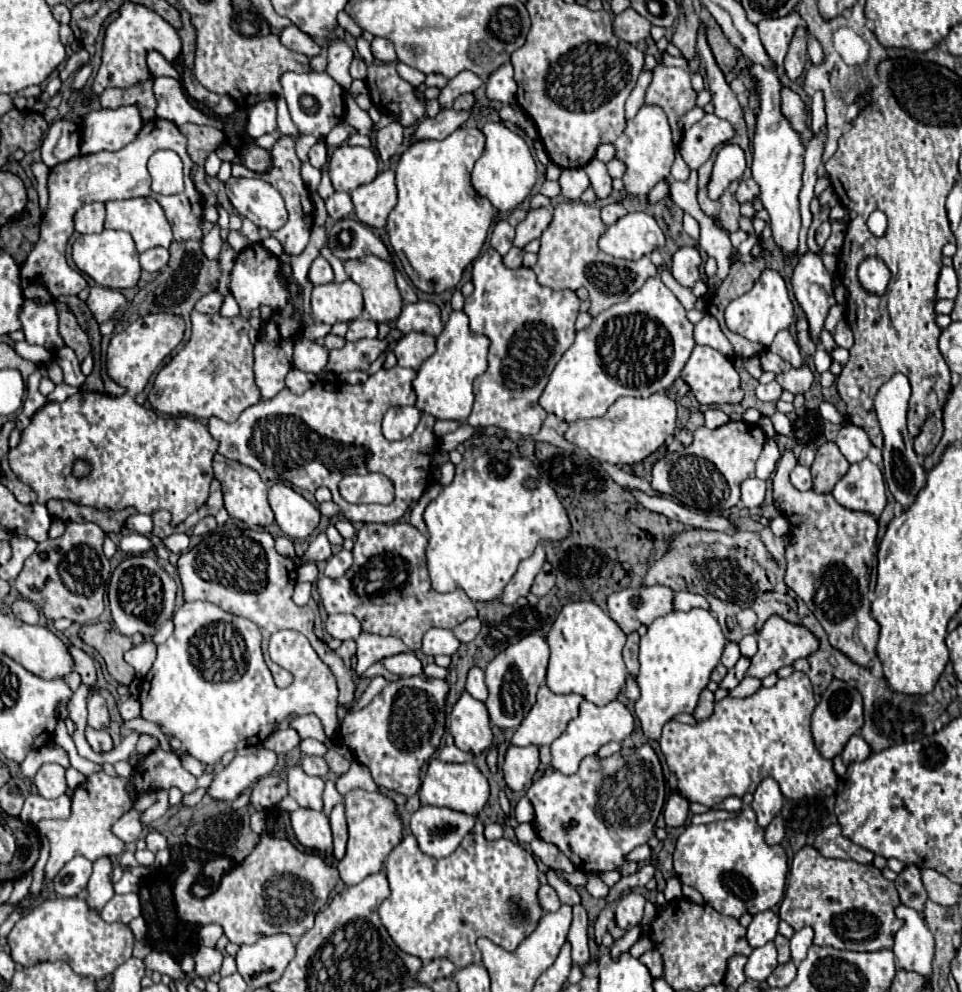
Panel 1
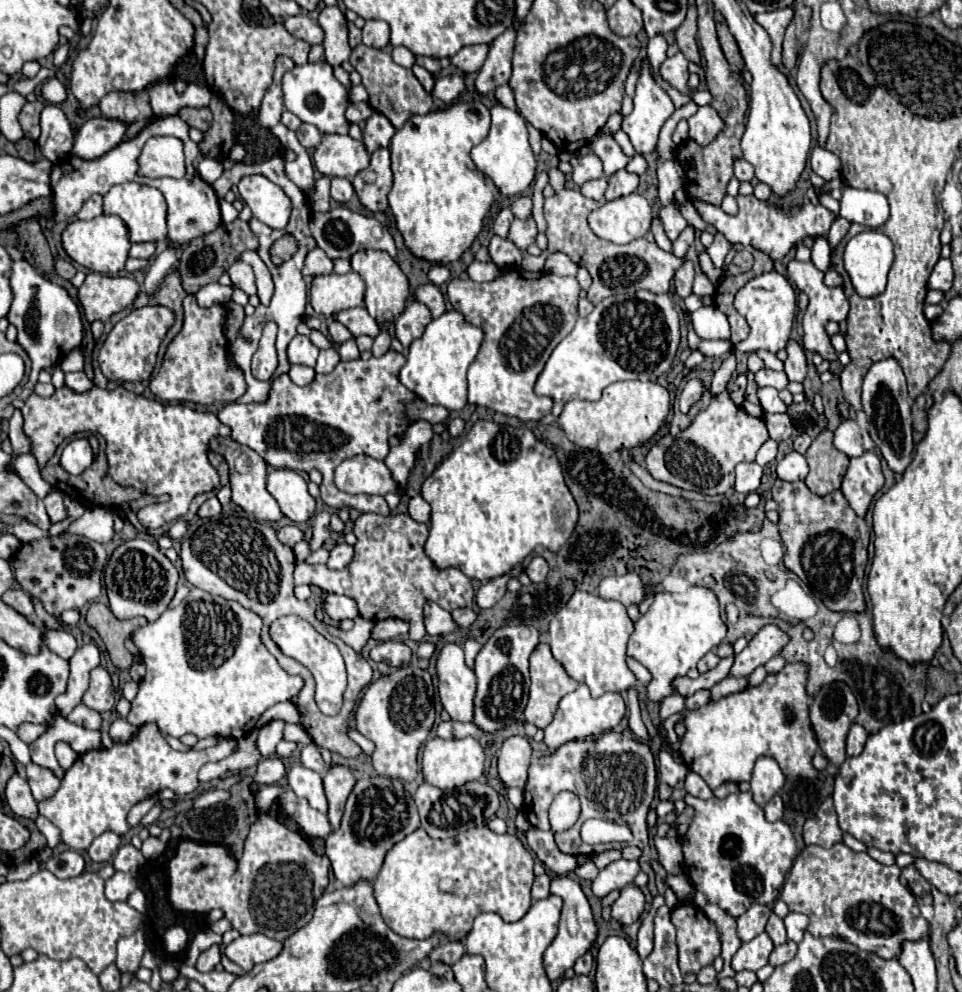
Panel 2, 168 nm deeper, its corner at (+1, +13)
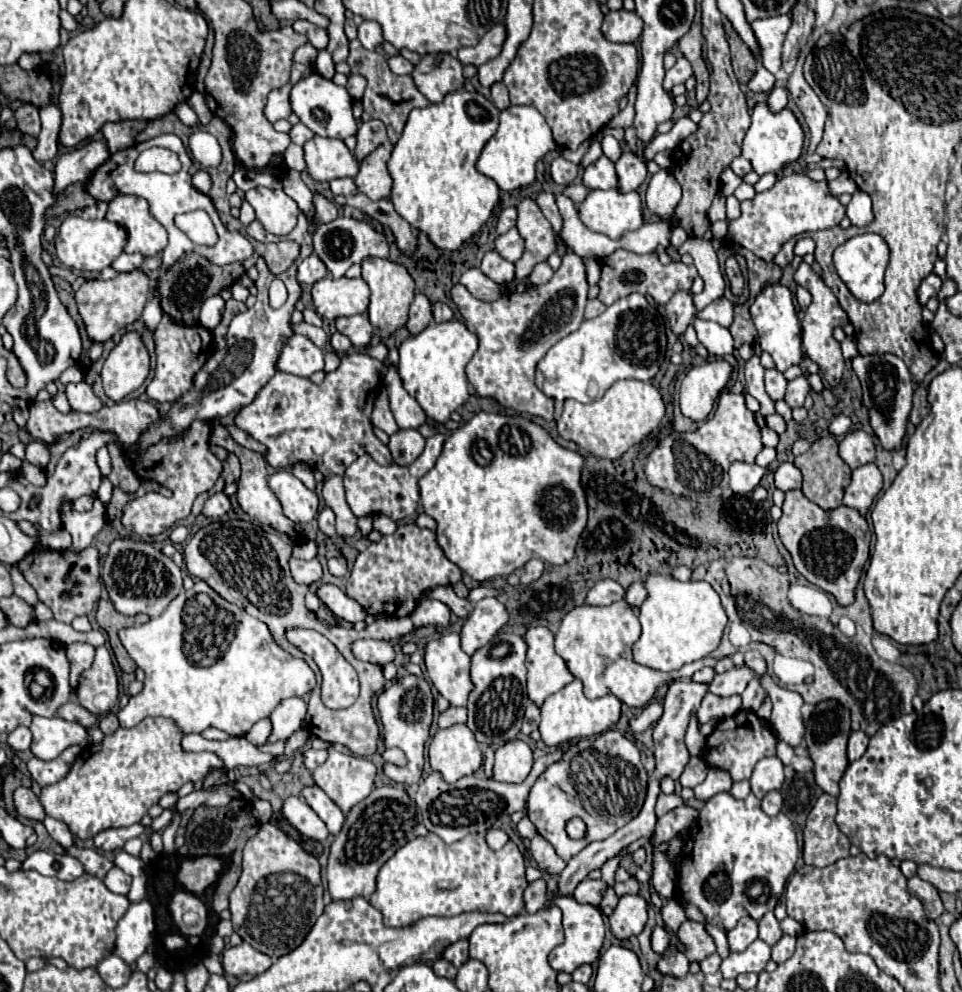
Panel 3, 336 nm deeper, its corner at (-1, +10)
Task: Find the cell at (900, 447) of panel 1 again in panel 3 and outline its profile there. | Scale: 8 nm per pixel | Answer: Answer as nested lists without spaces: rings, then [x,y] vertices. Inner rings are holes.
[[[868,355],[868,357],[854,357],[852,369],[860,379],[862,385],[862,403],[868,409],[870,425],[886,451],[896,451],[902,445],[906,435],[908,415],[912,409],[912,377],[904,365],[904,361],[896,355]]]

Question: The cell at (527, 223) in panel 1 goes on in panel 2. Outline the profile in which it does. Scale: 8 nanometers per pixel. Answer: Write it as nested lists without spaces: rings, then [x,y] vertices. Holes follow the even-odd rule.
[[[516,218],[512,222],[512,226],[510,226],[508,240],[514,242],[518,246],[518,250],[526,252],[526,248],[536,242],[536,234],[538,234],[538,230],[536,230],[534,218],[528,218],[528,220],[518,220]]]

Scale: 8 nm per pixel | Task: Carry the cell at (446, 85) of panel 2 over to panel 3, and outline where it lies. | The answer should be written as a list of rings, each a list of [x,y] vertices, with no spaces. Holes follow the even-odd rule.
[[[452,53],[424,55],[414,67],[414,83],[430,103],[440,103],[448,93],[464,87],[462,63]]]

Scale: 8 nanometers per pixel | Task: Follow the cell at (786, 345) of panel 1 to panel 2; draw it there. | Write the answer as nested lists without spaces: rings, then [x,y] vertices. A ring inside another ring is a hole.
[[[790,340],[786,352],[788,352],[788,360],[784,362],[784,372],[788,374],[788,380],[802,382],[806,378],[806,356],[804,356],[802,346],[798,342]]]

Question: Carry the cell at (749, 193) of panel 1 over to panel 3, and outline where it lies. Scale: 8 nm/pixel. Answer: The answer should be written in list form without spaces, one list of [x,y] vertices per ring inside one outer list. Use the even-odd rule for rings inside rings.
[[[736,157],[736,159],[730,163],[730,169],[732,169],[738,177],[744,177],[746,173],[752,171],[752,165],[750,165],[750,161],[744,159],[744,157]]]

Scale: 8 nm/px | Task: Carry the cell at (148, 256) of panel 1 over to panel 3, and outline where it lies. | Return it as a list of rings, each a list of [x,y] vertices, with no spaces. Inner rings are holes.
[[[122,253],[122,255],[112,263],[112,267],[114,267],[116,271],[120,271],[120,273],[130,273],[130,271],[138,269],[138,267],[142,265],[142,261],[144,261],[144,255],[142,255],[142,253]]]

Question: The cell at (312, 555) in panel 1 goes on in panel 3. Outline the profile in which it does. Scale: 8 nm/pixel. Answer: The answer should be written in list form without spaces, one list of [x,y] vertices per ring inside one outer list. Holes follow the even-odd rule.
[[[324,507],[320,513],[318,513],[318,527],[324,535],[328,537],[334,537],[336,531],[334,531],[334,513],[330,507]]]

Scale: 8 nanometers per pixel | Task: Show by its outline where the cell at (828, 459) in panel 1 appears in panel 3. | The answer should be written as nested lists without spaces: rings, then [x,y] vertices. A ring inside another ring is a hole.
[[[828,435],[828,437],[820,437],[818,441],[812,443],[812,447],[794,459],[796,467],[802,471],[804,475],[804,485],[802,485],[802,493],[814,501],[816,505],[820,505],[822,509],[836,509],[842,505],[842,495],[844,495],[844,487],[850,483],[850,467],[840,459],[838,455],[838,441]]]

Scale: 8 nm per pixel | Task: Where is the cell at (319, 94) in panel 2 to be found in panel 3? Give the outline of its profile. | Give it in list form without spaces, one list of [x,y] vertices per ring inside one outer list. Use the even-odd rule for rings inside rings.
[[[312,71],[308,77],[300,79],[290,91],[292,111],[300,117],[300,121],[320,137],[334,137],[346,139],[356,135],[356,119],[352,117],[352,97],[348,95],[346,87],[336,85],[334,81],[322,77],[320,73]]]

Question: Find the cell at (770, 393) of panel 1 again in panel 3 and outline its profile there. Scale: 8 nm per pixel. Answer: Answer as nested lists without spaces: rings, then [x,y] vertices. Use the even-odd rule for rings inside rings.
[[[766,369],[766,375],[764,375],[764,381],[766,381],[766,391],[768,395],[778,401],[778,399],[784,399],[784,393],[786,393],[786,379],[784,375],[778,371],[778,369]]]

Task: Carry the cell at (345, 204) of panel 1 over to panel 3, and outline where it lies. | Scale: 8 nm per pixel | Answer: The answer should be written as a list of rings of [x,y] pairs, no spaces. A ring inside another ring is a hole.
[[[332,179],[330,181],[330,189],[332,189],[334,195],[346,195],[346,197],[358,193],[358,189],[356,189],[352,179]]]

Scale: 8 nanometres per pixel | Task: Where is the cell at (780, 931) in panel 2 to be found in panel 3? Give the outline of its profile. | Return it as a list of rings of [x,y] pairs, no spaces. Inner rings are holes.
[[[768,911],[762,919],[760,919],[760,939],[766,941],[768,945],[776,945],[780,939],[782,939],[782,929],[780,929],[780,923],[778,919],[774,917],[772,911]]]

